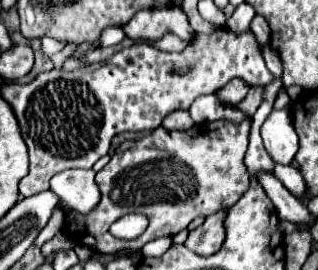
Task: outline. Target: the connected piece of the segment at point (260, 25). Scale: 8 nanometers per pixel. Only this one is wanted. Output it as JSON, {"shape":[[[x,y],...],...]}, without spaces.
{"shape":[[[255,16],[253,20],[251,20],[251,30],[253,30],[253,34],[257,36],[257,40],[261,42],[261,44],[269,44],[269,38],[271,38],[271,28],[267,26],[267,20],[263,18],[263,16]]]}

